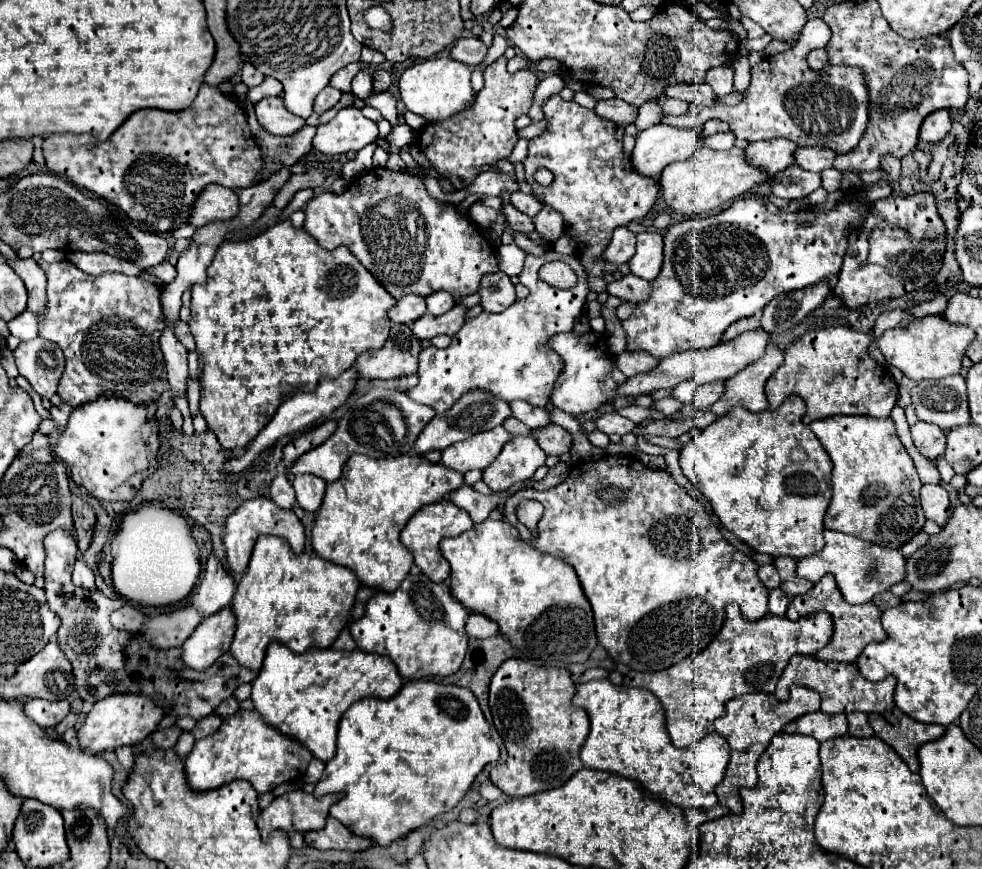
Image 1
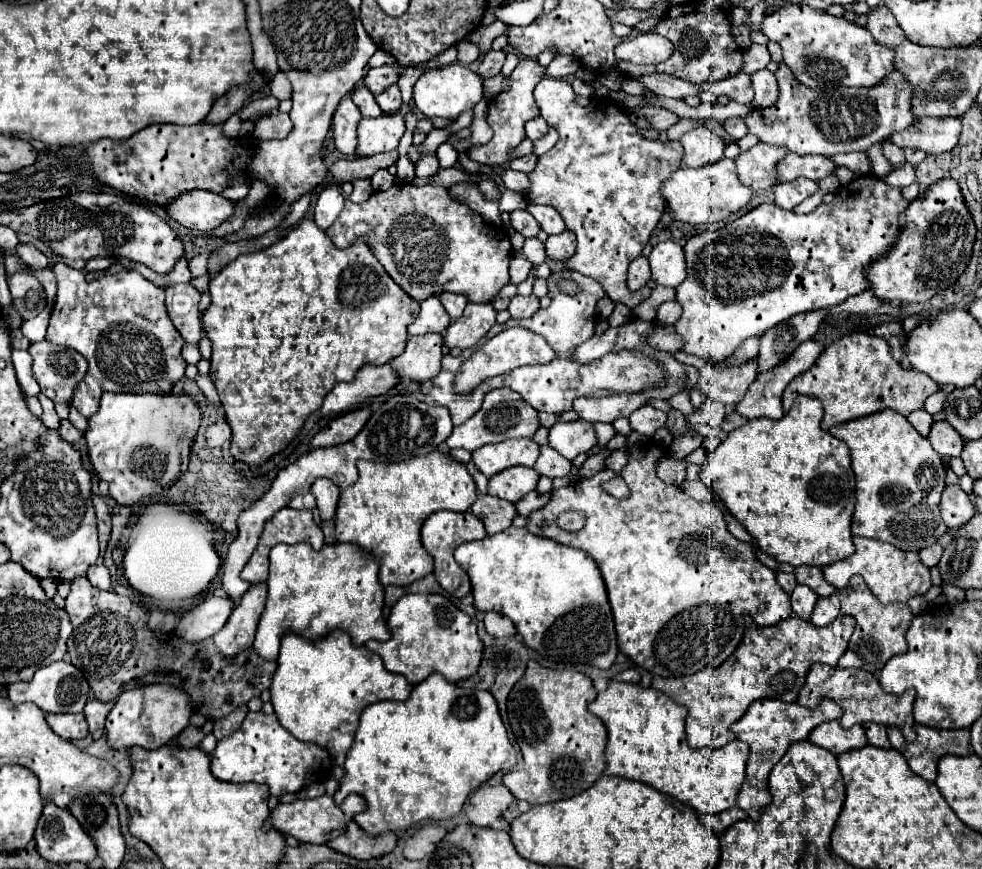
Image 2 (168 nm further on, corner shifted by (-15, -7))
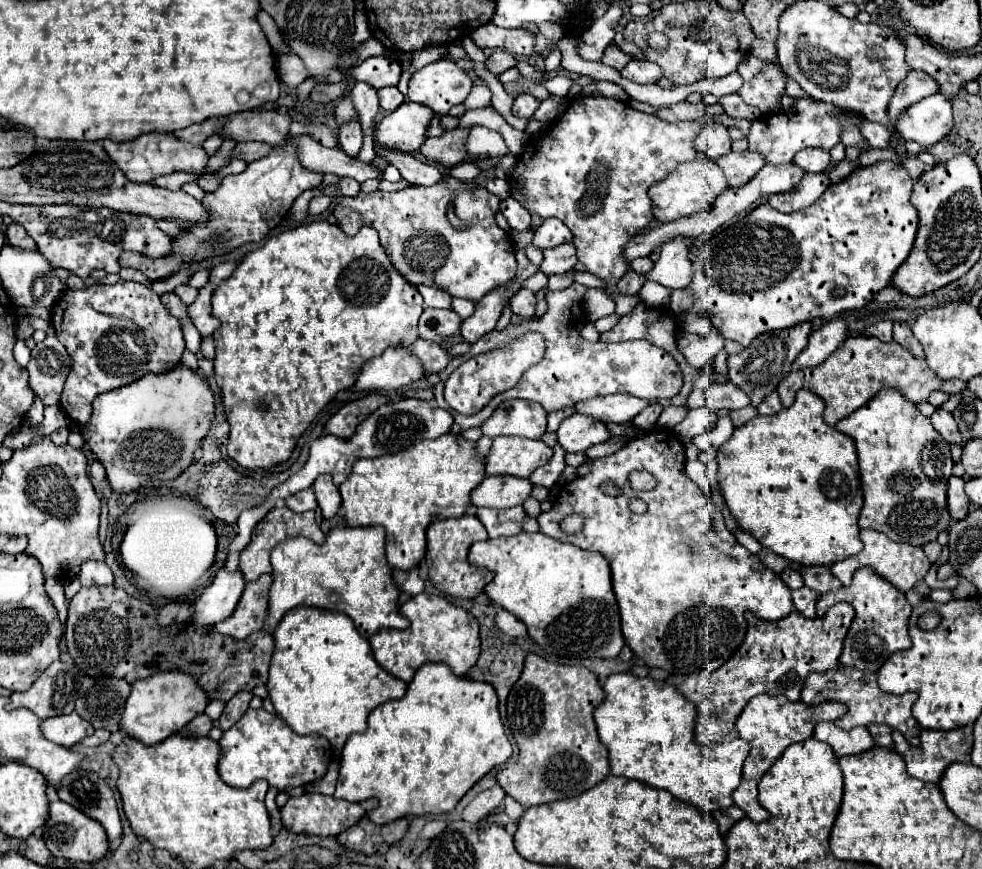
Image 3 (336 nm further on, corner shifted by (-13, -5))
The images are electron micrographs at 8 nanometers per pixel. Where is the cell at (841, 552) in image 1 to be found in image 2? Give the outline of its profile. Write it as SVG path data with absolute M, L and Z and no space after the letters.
M853 537L855 553L845 557L843 561L837 561L833 565L823 567L825 581L837 589L845 587L853 575L861 575L871 589L871 593L883 603L895 603L895 601L909 601L911 597L925 595L931 589L931 575L929 569L919 561L917 553L905 553L899 551L893 545L879 543L875 539L865 539L865 537Z

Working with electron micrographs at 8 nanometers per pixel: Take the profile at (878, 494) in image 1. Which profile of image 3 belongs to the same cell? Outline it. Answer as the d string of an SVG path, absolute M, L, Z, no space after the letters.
M881 389L835 427L851 435L857 445L865 499L859 517L861 529L881 531L893 541L925 545L951 525L947 511L947 481L953 467L949 443L899 389Z

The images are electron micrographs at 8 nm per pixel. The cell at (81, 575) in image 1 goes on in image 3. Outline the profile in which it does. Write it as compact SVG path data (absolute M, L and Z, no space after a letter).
M85 561L79 571L79 581L83 587L93 585L113 585L113 573L105 561Z

